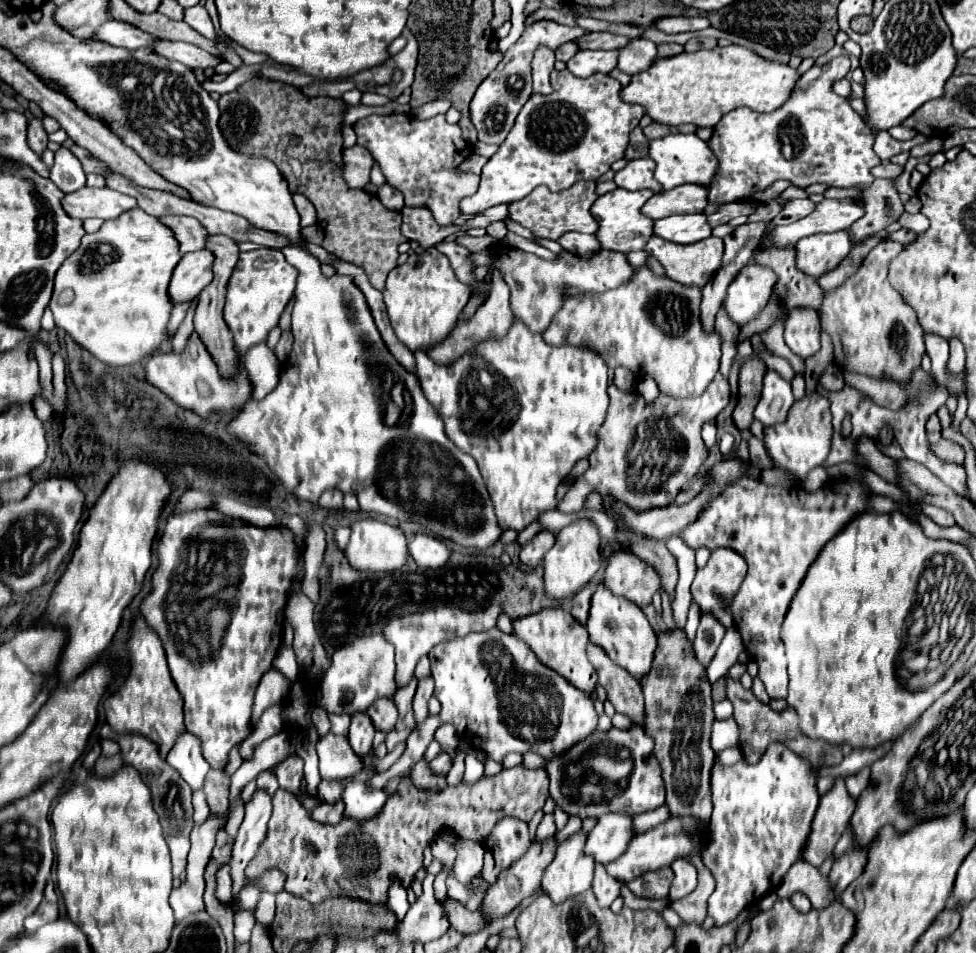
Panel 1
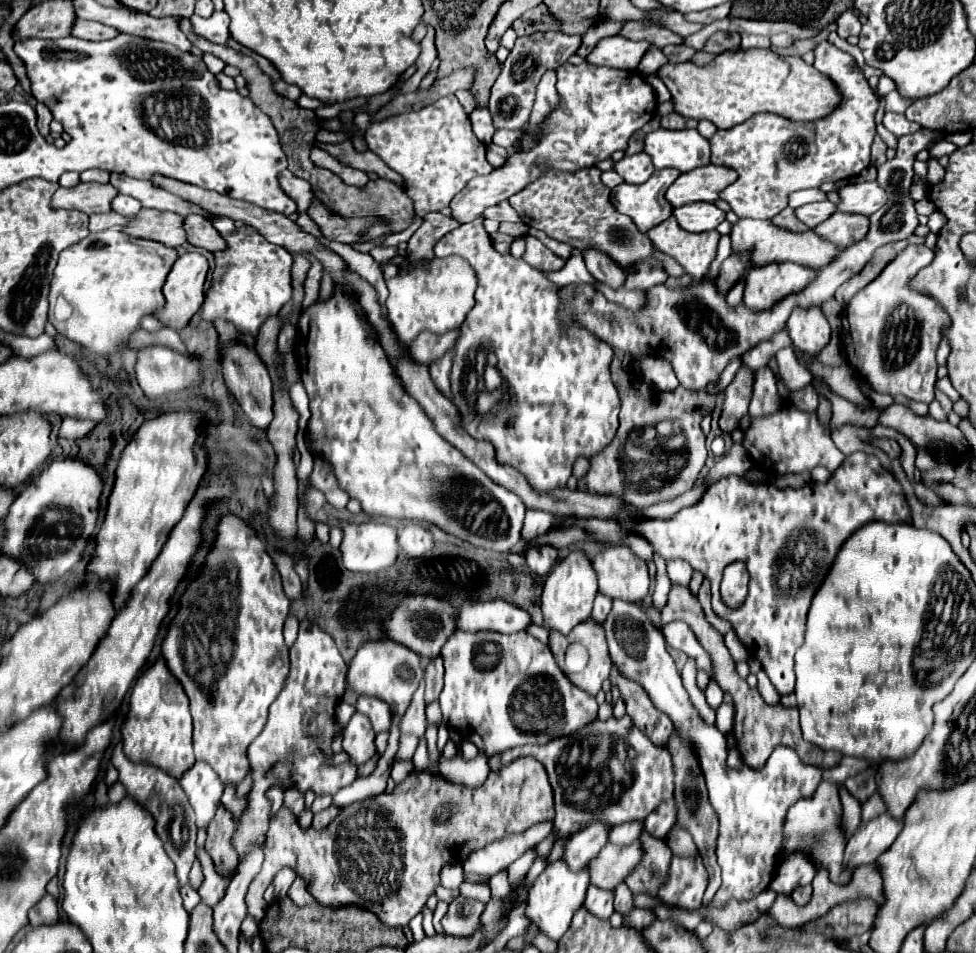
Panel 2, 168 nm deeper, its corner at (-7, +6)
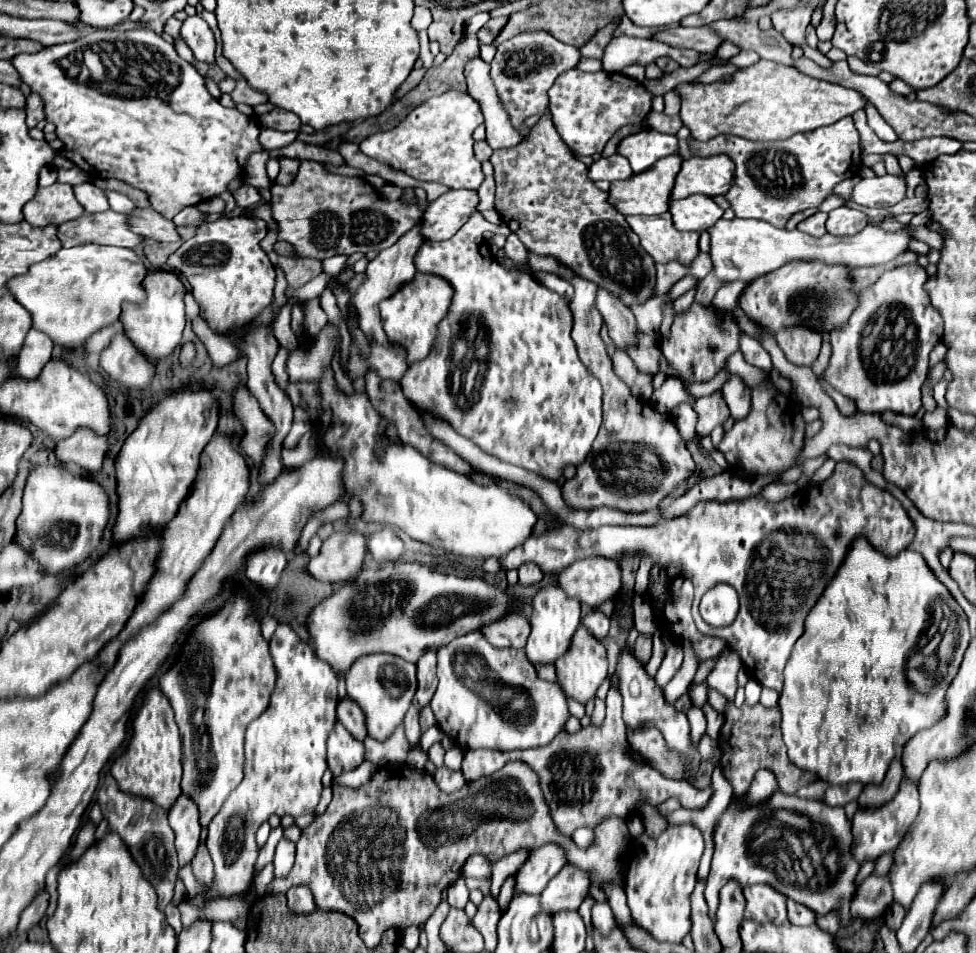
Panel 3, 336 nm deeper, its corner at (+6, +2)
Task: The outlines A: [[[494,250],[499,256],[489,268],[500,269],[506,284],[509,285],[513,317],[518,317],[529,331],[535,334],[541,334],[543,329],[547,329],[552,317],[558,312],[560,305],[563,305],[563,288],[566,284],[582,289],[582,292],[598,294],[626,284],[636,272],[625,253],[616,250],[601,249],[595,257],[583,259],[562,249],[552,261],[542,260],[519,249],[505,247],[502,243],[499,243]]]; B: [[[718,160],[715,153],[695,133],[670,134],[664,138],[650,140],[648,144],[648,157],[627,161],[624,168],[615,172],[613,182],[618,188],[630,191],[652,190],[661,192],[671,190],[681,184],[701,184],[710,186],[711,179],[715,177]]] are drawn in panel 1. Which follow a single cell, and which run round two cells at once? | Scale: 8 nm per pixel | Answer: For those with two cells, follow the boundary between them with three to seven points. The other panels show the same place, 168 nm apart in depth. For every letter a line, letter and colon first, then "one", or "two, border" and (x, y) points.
A: one
B: two, border (648, 157), (655, 165), (653, 177), (662, 188)

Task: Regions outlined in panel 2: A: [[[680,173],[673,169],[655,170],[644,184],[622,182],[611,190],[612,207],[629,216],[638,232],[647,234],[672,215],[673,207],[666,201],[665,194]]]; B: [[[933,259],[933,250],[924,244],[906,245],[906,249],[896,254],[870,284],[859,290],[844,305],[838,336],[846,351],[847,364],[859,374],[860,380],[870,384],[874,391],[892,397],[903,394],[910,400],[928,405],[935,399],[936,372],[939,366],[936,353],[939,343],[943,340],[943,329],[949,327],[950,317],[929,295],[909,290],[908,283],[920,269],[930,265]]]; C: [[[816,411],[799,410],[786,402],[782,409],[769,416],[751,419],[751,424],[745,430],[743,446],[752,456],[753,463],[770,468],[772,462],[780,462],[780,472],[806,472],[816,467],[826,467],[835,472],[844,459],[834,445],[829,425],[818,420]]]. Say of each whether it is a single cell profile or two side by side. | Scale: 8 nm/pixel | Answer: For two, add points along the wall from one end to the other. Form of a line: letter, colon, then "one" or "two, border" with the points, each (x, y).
A: one
B: one
C: one

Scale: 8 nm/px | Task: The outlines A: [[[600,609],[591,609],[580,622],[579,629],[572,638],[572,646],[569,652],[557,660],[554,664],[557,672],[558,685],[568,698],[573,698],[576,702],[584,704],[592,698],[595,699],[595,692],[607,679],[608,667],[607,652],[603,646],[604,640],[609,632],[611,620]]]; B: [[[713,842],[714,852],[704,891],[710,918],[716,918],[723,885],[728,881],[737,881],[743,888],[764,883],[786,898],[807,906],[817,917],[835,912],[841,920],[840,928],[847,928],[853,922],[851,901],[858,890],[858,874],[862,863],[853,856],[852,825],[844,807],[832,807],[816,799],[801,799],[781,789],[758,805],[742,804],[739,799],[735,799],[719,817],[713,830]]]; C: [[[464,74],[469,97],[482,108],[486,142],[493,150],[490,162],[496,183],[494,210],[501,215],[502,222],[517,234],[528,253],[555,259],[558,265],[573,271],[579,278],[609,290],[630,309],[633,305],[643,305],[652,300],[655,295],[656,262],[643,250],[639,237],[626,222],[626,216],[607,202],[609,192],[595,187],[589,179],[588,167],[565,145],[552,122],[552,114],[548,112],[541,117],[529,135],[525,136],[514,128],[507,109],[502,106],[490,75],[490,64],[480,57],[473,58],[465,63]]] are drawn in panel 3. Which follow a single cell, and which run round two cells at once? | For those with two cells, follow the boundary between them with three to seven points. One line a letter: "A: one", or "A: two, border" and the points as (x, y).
A: two, border (580, 625), (591, 634), (601, 640)
B: one
C: two, border (525, 136), (522, 141), (510, 148), (501, 148), (493, 151)

